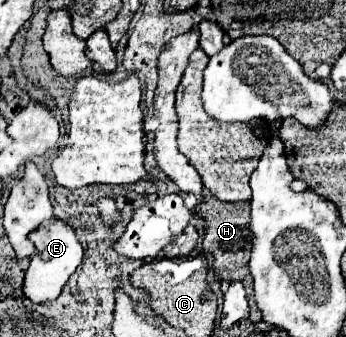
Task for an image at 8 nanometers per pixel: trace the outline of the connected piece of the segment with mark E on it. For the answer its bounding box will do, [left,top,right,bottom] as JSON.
[24,218,82,302]

